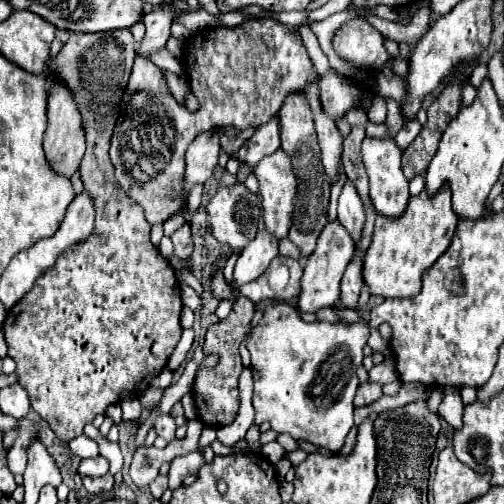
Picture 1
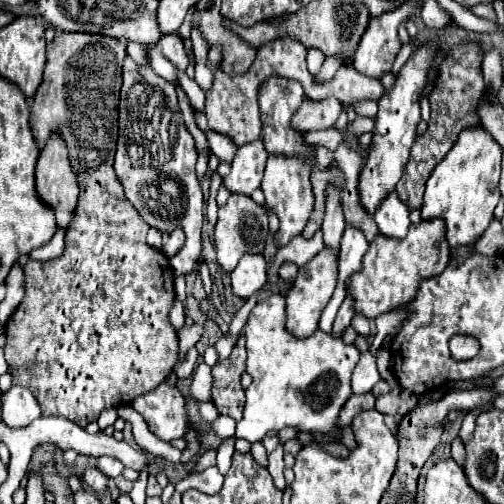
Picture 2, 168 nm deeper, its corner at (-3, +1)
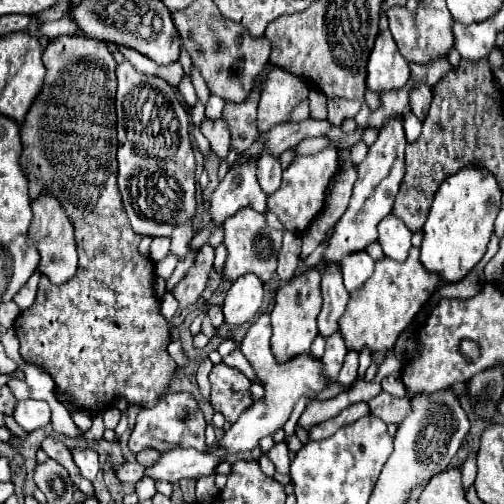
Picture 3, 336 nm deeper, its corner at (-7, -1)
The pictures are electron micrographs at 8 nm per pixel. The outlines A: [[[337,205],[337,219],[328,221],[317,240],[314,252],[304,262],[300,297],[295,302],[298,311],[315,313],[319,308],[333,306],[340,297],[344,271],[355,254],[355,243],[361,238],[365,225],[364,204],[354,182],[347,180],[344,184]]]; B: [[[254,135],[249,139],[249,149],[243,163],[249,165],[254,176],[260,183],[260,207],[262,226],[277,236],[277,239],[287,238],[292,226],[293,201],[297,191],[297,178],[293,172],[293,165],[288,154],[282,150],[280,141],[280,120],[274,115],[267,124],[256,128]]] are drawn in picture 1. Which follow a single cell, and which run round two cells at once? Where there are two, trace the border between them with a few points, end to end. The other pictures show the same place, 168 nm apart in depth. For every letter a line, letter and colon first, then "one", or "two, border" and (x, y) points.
A: two, border (337, 218), (346, 231), (354, 243)
B: two, border (281, 147), (266, 155), (253, 169)

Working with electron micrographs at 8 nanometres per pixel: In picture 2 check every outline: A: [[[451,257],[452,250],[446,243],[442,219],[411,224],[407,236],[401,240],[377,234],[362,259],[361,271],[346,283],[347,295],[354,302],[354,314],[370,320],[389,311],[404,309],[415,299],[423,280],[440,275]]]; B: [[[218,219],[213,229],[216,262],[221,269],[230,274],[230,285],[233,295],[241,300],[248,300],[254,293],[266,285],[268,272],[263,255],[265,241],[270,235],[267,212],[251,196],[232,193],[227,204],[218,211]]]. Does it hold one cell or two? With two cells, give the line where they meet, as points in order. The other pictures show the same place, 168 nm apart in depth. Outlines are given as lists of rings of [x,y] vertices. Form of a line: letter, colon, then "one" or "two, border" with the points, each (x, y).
A: one
B: two, border (262, 254), (246, 254), (229, 273)

